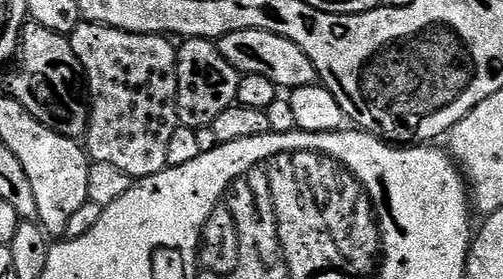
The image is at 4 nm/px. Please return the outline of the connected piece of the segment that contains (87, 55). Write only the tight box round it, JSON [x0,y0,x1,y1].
[68,22,179,180]

